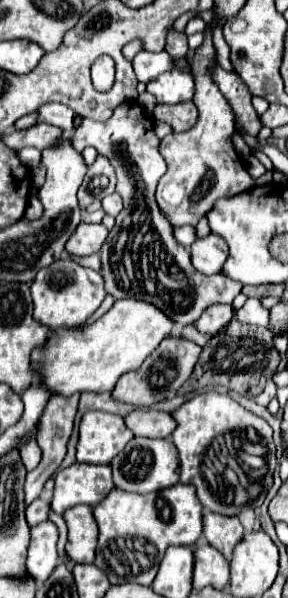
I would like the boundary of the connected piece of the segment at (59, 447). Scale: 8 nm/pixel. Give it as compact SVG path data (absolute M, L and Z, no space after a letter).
M52 394L50 400L48 400L48 404L46 404L46 408L44 408L44 412L42 412L42 416L40 416L40 420L38 420L36 444L42 450L42 460L26 476L26 488L24 488L26 490L26 504L30 504L34 498L40 496L40 492L44 488L44 482L56 472L56 468L60 466L60 462L62 462L62 458L66 454L66 442L68 442L68 438L72 434L72 424L74 424L74 416L76 416L78 398L80 398L80 394L72 394L70 398L64 398L60 394Z

